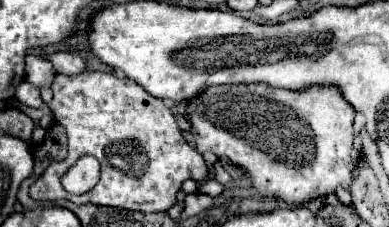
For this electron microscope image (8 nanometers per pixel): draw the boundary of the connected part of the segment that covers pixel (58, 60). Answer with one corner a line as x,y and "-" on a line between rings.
56,51
52,55
46,55
48,61
52,61
54,71
62,73
62,75
78,75
86,69
86,61
74,53
66,53
66,51

